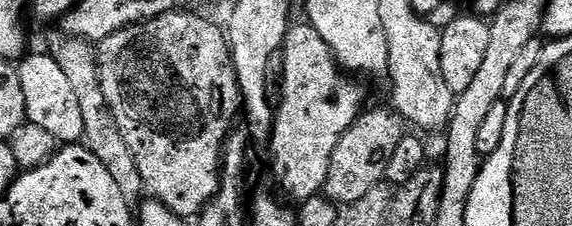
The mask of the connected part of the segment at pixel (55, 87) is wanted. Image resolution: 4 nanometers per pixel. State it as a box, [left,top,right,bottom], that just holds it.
[17,52,85,143]

